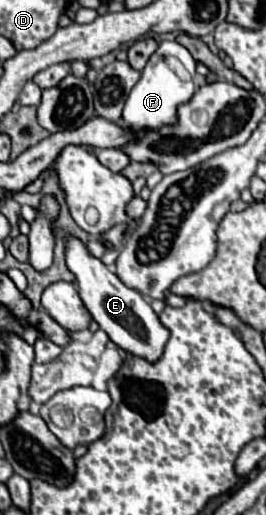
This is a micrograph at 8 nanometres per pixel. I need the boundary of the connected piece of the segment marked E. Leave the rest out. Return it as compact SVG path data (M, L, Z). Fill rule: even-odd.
M69 235L65 241L65 265L75 275L77 291L93 315L93 319L99 323L99 327L109 335L109 339L125 349L127 353L133 353L137 357L143 357L147 361L157 361L161 357L161 351L169 339L169 331L161 325L157 313L151 309L147 299L139 295L139 291L127 287L111 267L107 267L101 259L93 257L87 249L87 245L79 239Z

